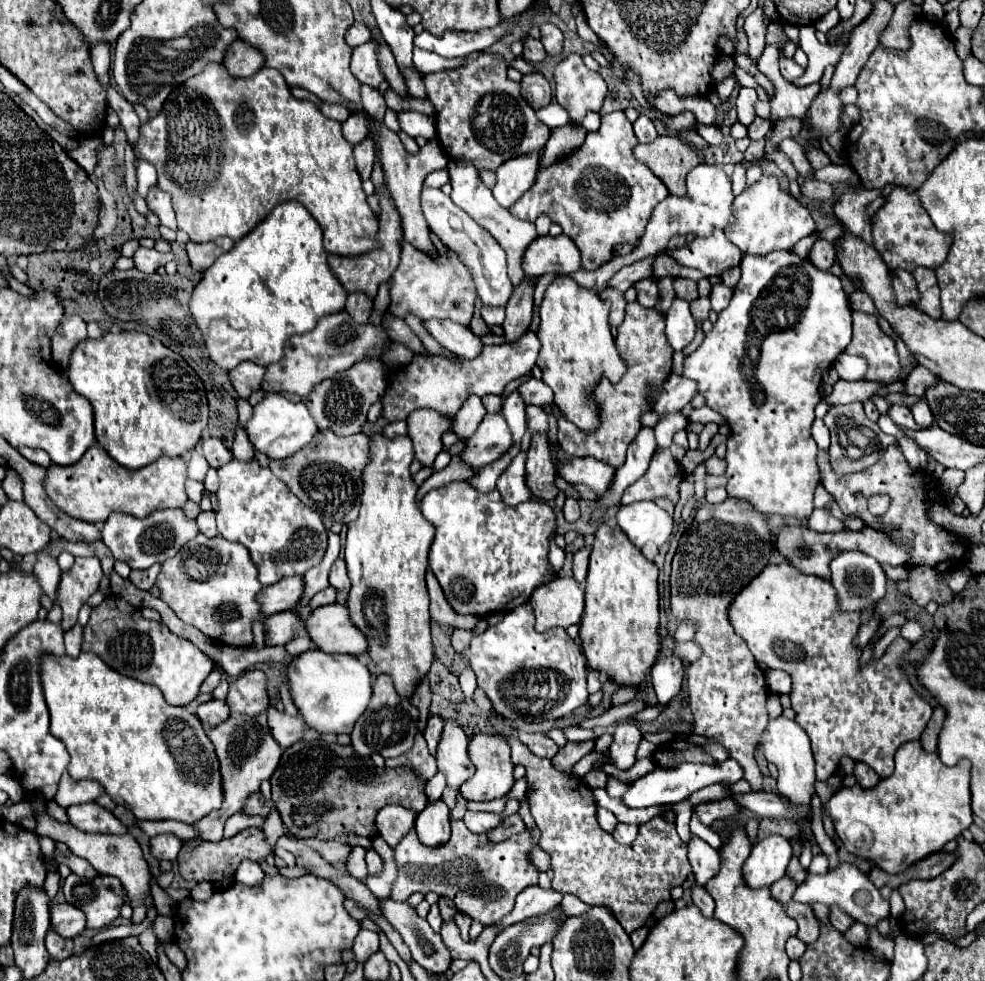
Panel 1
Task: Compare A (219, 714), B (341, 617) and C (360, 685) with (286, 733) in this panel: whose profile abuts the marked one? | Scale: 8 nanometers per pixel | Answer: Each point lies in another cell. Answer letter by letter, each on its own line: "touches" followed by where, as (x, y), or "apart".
A: apart
B: apart
C: touches (303, 720)

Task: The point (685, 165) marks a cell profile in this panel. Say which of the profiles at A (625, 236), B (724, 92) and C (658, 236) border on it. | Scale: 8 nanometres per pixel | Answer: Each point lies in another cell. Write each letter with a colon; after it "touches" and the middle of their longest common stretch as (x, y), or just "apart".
A: touches (649, 168)
B: apart
C: touches (686, 183)

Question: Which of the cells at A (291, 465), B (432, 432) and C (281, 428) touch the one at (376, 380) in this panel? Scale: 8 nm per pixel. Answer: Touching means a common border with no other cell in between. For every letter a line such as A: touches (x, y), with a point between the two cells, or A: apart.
A: touches (336, 434)
B: apart
C: touches (311, 415)

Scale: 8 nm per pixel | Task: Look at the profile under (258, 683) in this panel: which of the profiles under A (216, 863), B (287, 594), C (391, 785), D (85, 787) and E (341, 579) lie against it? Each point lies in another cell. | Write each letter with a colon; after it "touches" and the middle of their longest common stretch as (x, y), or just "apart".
A: touches (207, 840)
B: apart
C: touches (277, 765)
D: apart
E: apart

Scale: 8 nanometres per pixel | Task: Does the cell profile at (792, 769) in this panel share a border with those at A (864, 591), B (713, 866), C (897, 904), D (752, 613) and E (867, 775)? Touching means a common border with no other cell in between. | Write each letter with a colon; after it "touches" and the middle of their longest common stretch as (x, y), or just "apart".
A: apart
B: apart
C: apart
D: touches (810, 746)
E: apart

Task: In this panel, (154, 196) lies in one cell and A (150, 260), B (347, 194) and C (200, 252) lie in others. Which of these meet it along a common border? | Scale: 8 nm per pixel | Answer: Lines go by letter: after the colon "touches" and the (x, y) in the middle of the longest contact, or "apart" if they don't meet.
A: apart
B: touches (171, 202)
C: apart

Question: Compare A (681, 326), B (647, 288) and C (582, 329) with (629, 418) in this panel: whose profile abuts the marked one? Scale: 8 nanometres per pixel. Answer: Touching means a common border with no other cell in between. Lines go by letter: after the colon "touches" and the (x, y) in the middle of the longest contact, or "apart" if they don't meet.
A: touches (666, 335)
B: touches (643, 306)
C: touches (594, 396)

